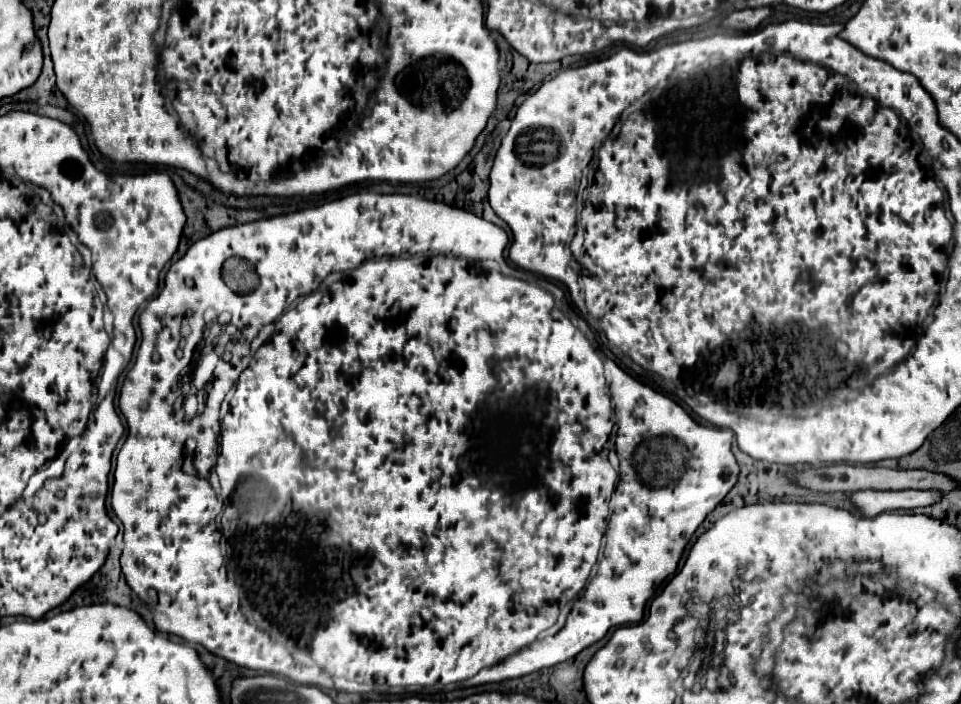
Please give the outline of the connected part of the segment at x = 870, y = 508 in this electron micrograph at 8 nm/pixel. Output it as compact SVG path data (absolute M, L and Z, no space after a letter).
M863 489L849 493L849 501L857 507L861 515L875 517L883 511L893 509L913 509L913 507L927 507L939 501L941 491L919 491L919 489L903 489L903 491L875 491Z

